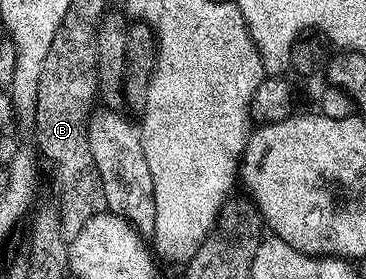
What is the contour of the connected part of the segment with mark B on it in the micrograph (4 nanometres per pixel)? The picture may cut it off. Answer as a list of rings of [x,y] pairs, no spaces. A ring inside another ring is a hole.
[[[67,16],[54,34],[54,43],[46,62],[42,62],[42,78],[36,91],[36,144],[52,163],[52,180],[60,199],[59,219],[65,233],[75,234],[91,218],[105,211],[104,191],[94,164],[88,141],[88,121],[98,104],[100,70],[96,52],[96,35],[100,22],[82,20],[82,16]]]

